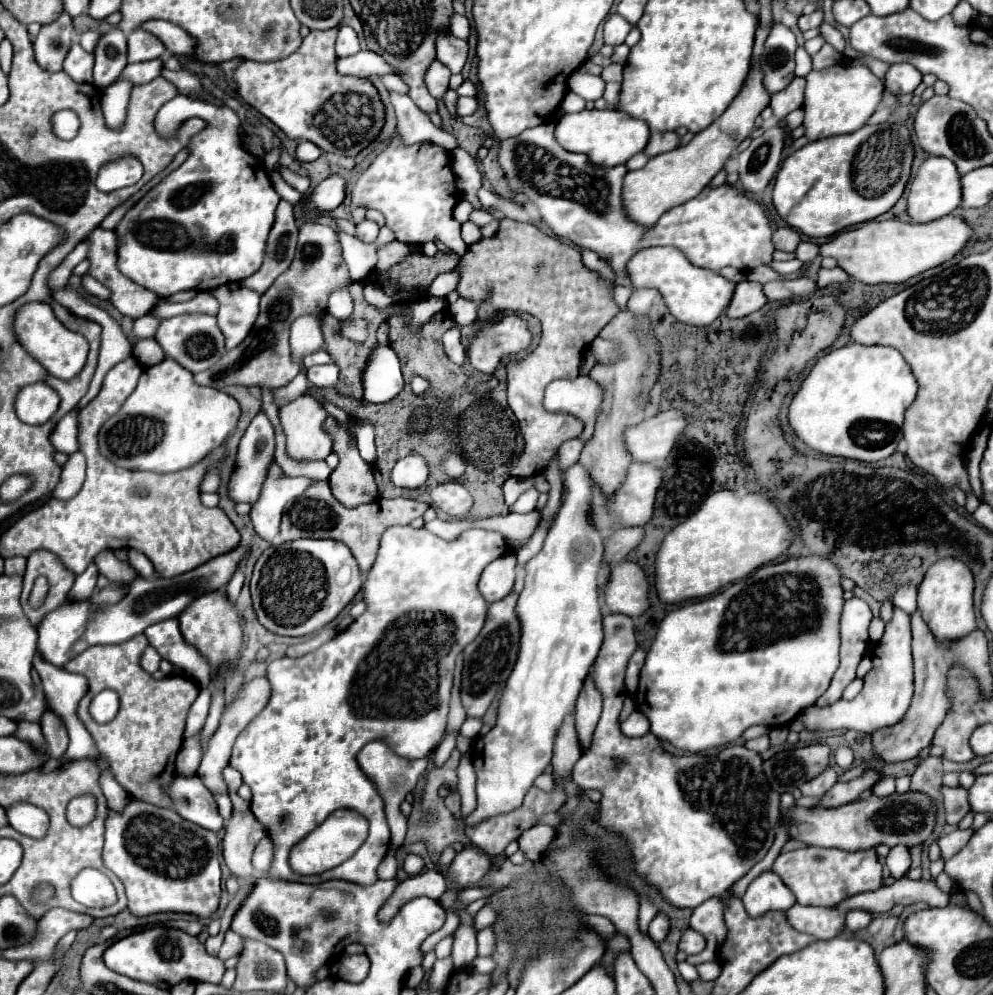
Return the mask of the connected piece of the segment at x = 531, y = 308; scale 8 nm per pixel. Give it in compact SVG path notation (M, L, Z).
M501 219L501 229L491 239L471 245L455 267L459 273L459 297L479 304L478 320L494 320L499 313L529 313L541 321L541 341L523 361L507 367L509 407L519 421L525 451L511 469L513 477L539 475L563 441L575 439L583 423L567 413L549 413L543 407L543 391L555 379L575 379L583 351L621 309L613 301L613 287L597 271L583 265L577 249L545 235L535 225Z

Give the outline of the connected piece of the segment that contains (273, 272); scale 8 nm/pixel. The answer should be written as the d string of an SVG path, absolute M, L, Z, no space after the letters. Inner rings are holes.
M287 201L279 203L277 213L275 213L275 223L271 227L267 243L269 245L267 245L265 261L261 269L255 275L241 281L243 287L251 287L253 291L259 291L259 293L265 293L271 287L271 283L285 269L289 269L293 261L295 247L297 247L297 225L295 225L291 203Z

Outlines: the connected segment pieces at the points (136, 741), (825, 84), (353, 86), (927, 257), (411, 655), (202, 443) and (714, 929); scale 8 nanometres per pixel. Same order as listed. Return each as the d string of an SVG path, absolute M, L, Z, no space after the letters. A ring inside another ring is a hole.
M137 635L121 645L97 645L71 659L64 669L83 675L89 681L89 691L79 701L77 715L83 721L83 725L91 731L99 751L111 761L115 779L125 787L125 791L131 797L141 801L145 799L147 803L159 807L171 807L171 799L165 795L163 785L171 783L173 779L175 753L181 747L185 719L189 707L199 695L199 685L179 675L153 679L139 665L139 657L143 655L145 647L149 647L145 635ZM103 689L117 691L121 699L121 707L113 721L101 725L89 715L89 703L93 695L97 695Z
M833 65L823 71L811 71L805 79L807 79L807 89L803 103L805 107L803 125L805 125L805 137L809 137L809 141L817 141L831 135L853 133L861 129L881 103L883 81L863 65L849 65L849 67Z
M337 29L311 31L303 39L301 47L281 61L269 61L269 63L241 61L241 65L235 71L235 81L239 85L239 95L259 113L271 119L287 137L307 139L307 141L313 141L323 151L341 149L341 155L355 157L361 149L365 149L379 135L383 127L383 119L385 119L385 109L383 109L377 89L371 85L369 79L345 77L337 73L335 37L337 37Z
M945 215L945 217L929 221L929 223L903 223L903 221L897 221L897 219L869 221L869 223L863 223L861 227L857 227L857 229L841 231L831 241L823 243L821 245L821 257L837 259L837 265L841 269L845 269L845 273L849 277L853 277L855 281L861 281L861 283L869 283L869 285L875 285L875 283L903 283L903 281L919 275L927 269L933 269L933 267L937 267L945 261L949 261L955 253L959 253L965 247L969 237L971 237L969 225L957 215Z
M391 525L381 537L377 561L363 587L367 611L357 617L347 631L339 633L317 651L299 659L281 657L269 663L267 673L273 687L271 699L267 707L241 731L231 755L231 767L241 771L243 781L253 791L253 815L265 825L275 843L275 861L267 871L269 875L297 883L347 879L359 885L371 885L377 881L377 865L389 849L389 825L379 791L357 765L357 751L375 737L387 739L393 751L405 759L421 759L437 749L447 727L455 657L479 635L487 615L487 601L481 597L477 581L481 571L509 549L509 541L495 531L469 529L455 541L445 541L427 529ZM339 807L353 809L367 817L367 841L351 859L321 875L293 873L289 867L291 847L305 839L331 811Z
M165 359L159 365L147 367L139 379L137 389L127 397L119 413L109 417L99 429L99 451L111 463L137 471L153 471L153 473L175 473L193 463L199 463L207 455L211 455L219 445L227 441L231 431L235 431L239 421L239 403L213 387L203 387L193 381L193 373L185 371L177 361Z
M712 898L711 901L707 899L705 903L701 903L699 907L693 909L691 927L695 931L703 933L707 939L705 951L701 951L695 959L691 959L693 965L717 959L717 951L727 937L727 925L725 925L723 913L725 913L725 903L718 898Z

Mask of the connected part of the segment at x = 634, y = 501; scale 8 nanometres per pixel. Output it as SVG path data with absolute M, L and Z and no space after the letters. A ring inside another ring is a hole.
M633 463L629 467L623 487L615 493L615 497L609 505L605 505L605 501L601 497L601 489L595 487L595 493L593 493L593 523L595 523L595 527L599 531L611 531L611 527L615 527L617 523L623 527L645 525L653 517L655 497L661 487L661 481L663 481L663 469L659 469L651 463Z

